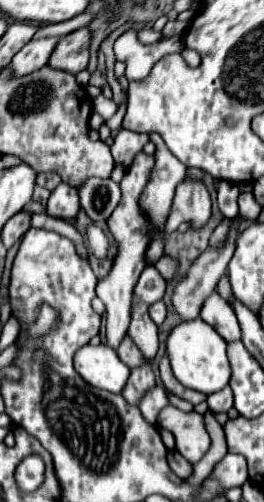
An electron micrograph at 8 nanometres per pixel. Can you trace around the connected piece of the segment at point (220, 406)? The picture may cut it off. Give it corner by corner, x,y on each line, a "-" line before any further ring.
227,386
227,390
219,390
215,394
209,394
207,396
207,404
209,404
209,410
213,414
219,414
219,412
229,412
233,408
233,394
231,394
231,388

